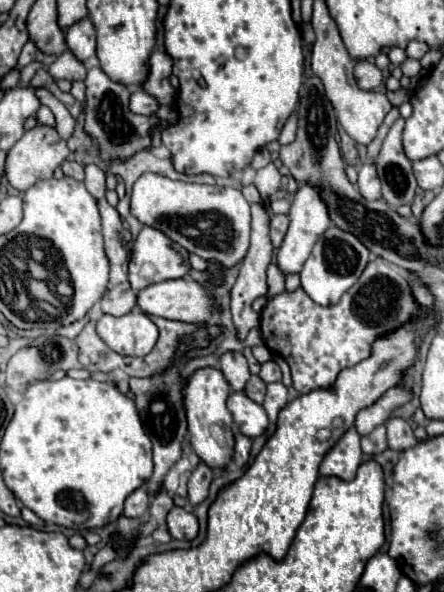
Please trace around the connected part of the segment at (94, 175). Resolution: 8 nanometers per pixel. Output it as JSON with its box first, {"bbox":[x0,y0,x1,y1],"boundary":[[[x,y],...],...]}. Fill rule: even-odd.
{"bbox":[84,164,106,200],"boundary":[[[94,164],[86,166],[84,186],[88,188],[88,192],[90,192],[96,200],[104,198],[104,194],[106,194],[106,186],[104,186],[104,184],[106,184],[106,174],[104,174],[104,170],[98,168],[98,166],[94,166]]]}

